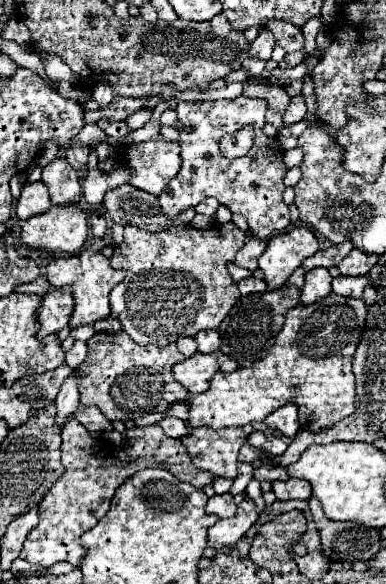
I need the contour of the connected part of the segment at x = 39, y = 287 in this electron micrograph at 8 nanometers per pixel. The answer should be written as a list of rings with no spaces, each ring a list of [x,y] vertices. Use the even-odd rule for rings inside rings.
[[[38,277],[38,279],[32,281],[32,283],[20,285],[20,289],[16,289],[16,291],[18,291],[18,293],[36,293],[36,295],[44,297],[46,293],[52,291],[52,285],[48,285],[48,281],[46,281],[44,277]]]

